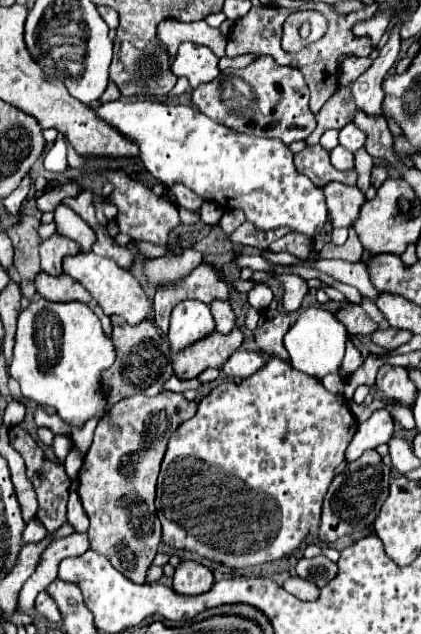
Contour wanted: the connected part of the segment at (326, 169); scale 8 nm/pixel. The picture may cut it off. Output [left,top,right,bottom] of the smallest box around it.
[294,144,356,186]

